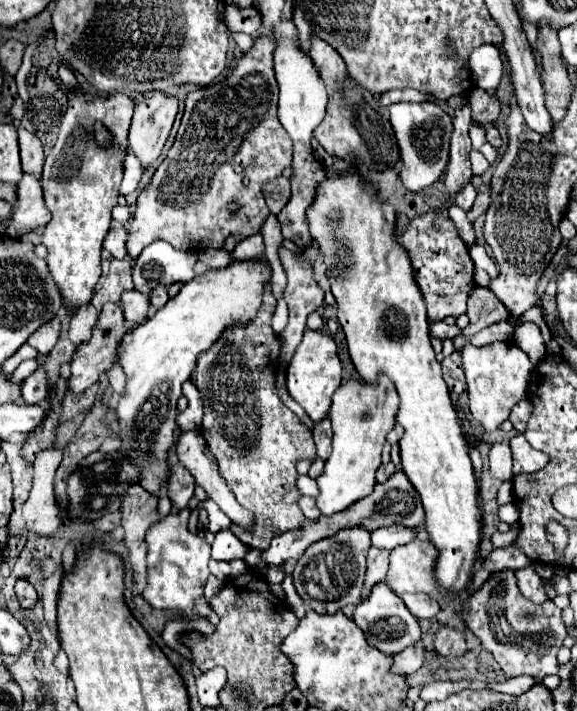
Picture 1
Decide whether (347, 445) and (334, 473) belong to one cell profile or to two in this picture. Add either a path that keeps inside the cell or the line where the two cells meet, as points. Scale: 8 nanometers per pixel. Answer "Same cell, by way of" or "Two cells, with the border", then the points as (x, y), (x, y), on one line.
Same cell, by way of (344, 460)

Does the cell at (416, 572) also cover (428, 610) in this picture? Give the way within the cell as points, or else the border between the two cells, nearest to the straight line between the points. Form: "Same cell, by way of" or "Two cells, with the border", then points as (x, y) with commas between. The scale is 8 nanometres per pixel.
Two cells, with the border (400, 596), (404, 595), (405, 593), (425, 594), (429, 597), (432, 597), (434, 600), (437, 600), (441, 605), (443, 605)

